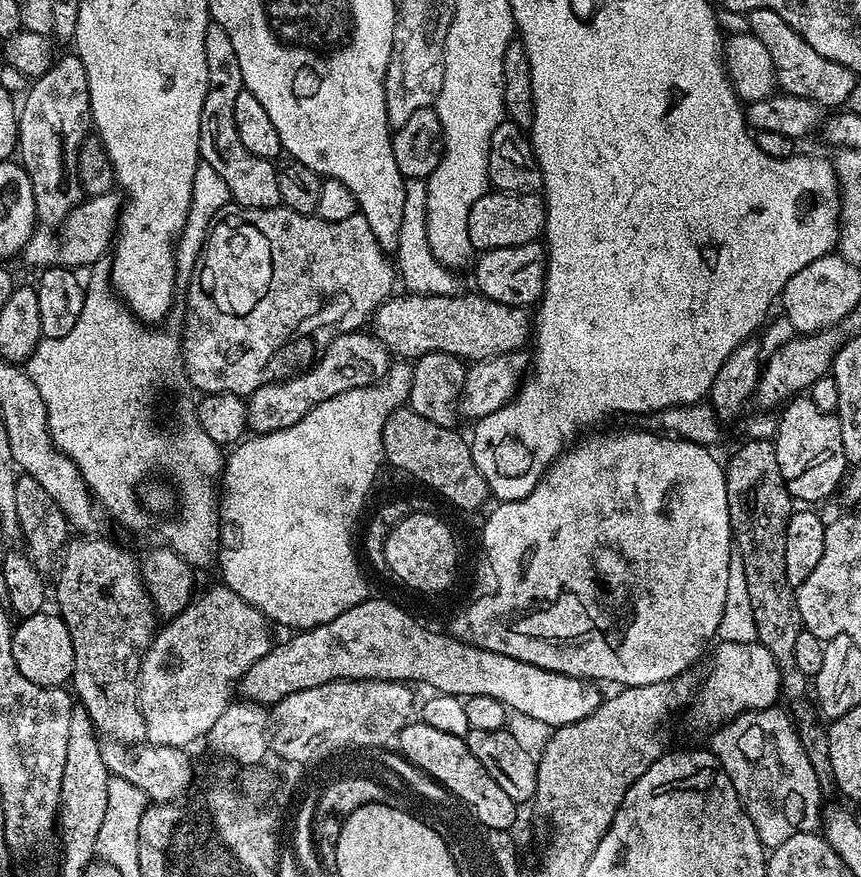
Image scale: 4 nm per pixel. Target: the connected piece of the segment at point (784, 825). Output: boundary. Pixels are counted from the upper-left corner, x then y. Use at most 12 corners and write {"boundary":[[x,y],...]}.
{"boundary":[[787,711],[719,725],[710,751],[765,849],[822,824]]}

